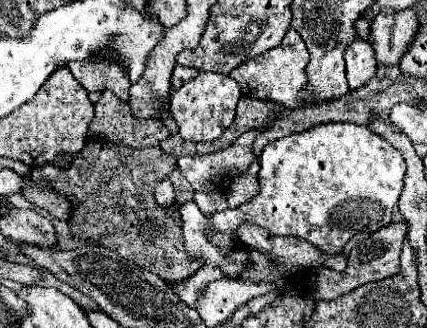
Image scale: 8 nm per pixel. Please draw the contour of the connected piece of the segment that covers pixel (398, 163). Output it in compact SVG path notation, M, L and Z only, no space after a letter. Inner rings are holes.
M321 123L303 133L293 133L265 145L259 171L259 195L235 209L217 211L213 215L203 215L195 201L187 201L179 207L183 219L183 247L189 257L203 259L205 265L217 265L227 279L253 281L253 283L275 283L275 279L291 279L293 275L305 275L305 269L257 269L257 251L249 247L235 245L229 253L223 253L221 247L211 243L211 233L237 233L241 223L255 223L275 235L295 235L313 243L325 257L333 257L343 251L345 243L361 231L377 231L393 221L393 207L403 189L405 161L401 153L389 145L383 137L373 133L365 125L353 123Z

